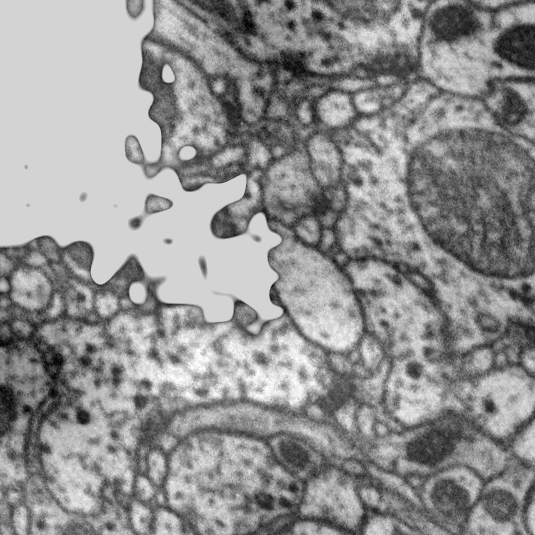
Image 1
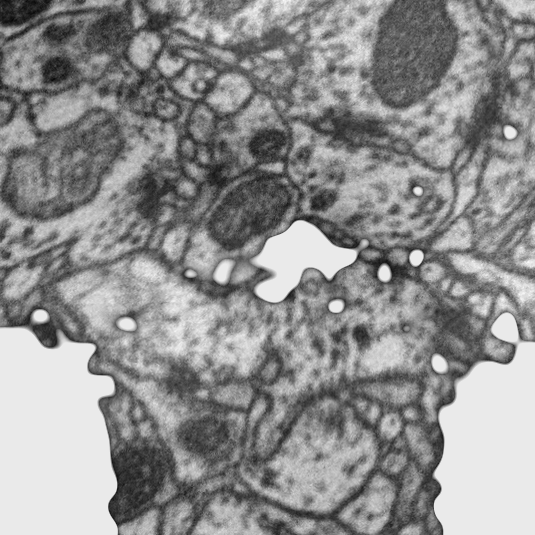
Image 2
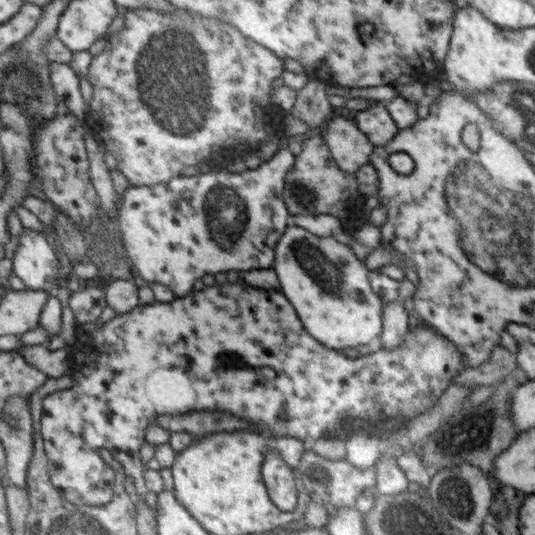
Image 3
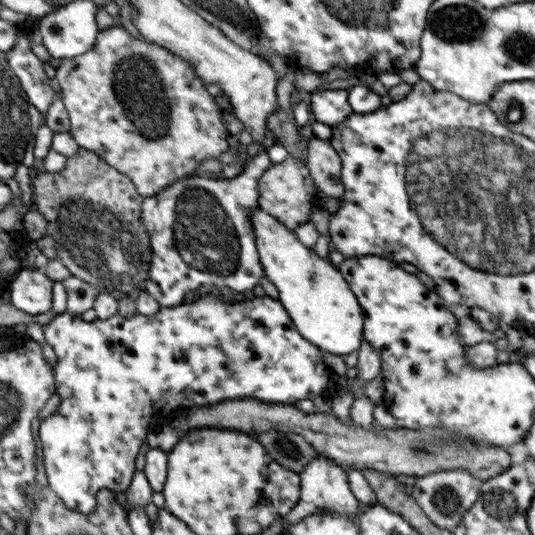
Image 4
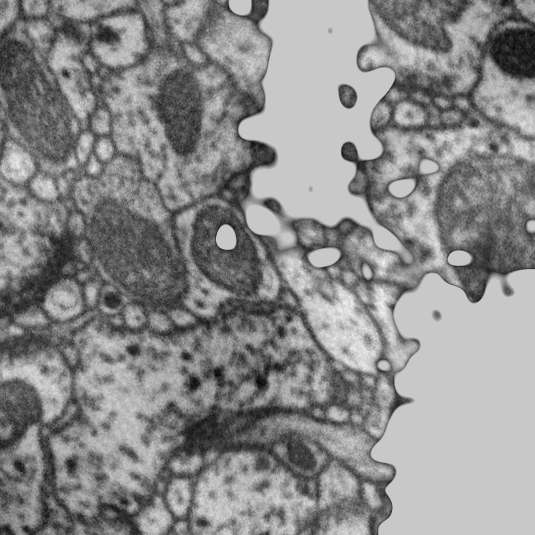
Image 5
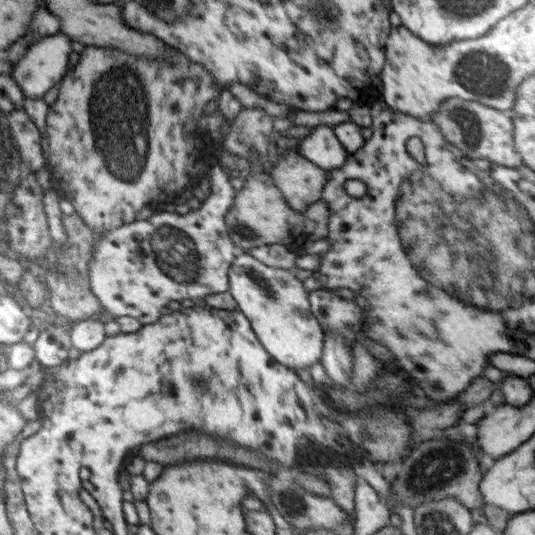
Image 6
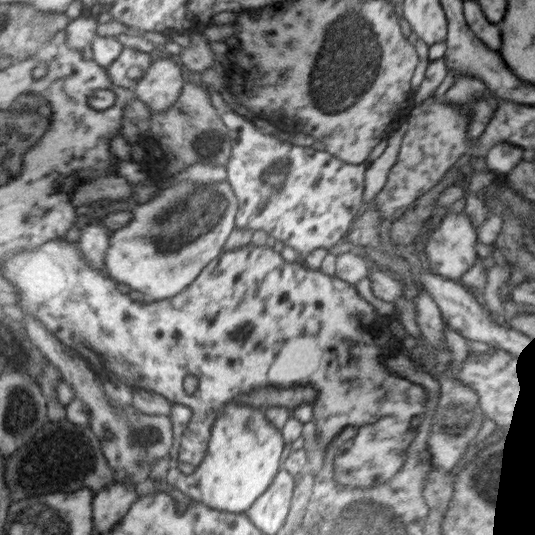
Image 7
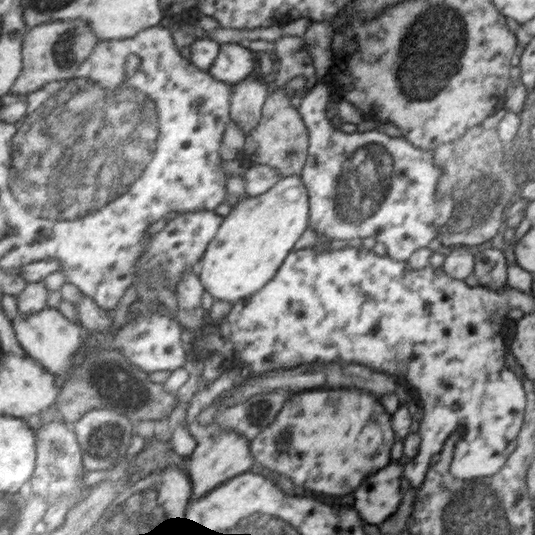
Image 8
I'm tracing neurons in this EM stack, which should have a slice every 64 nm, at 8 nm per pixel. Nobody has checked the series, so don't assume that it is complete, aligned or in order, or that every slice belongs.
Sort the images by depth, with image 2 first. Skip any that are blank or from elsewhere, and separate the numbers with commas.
2, 7, 3, 6, 8, 1, 4, 5

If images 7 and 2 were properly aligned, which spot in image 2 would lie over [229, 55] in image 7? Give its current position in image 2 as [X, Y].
[298, 65]

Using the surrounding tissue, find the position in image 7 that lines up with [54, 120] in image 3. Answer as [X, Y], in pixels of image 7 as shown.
[439, 111]

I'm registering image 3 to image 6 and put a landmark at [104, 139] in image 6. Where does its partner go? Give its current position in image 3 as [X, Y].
[152, 96]

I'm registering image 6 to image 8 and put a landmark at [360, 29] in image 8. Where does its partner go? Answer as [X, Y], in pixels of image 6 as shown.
[184, 94]

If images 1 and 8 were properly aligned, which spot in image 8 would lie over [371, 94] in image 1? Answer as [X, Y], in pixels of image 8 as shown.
[204, 44]

